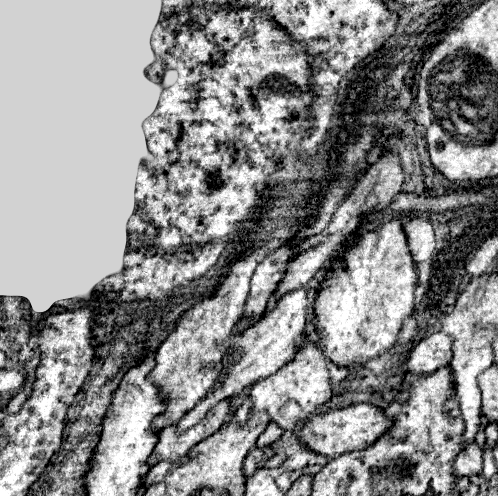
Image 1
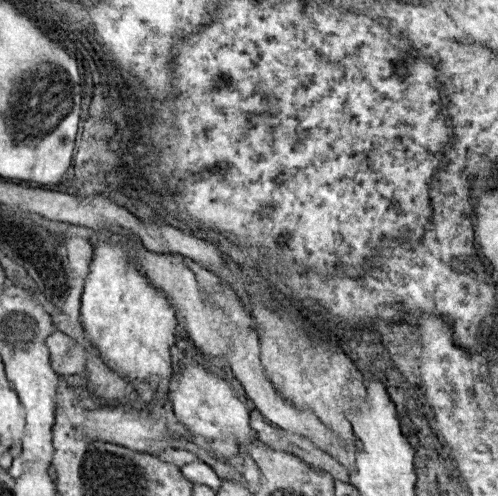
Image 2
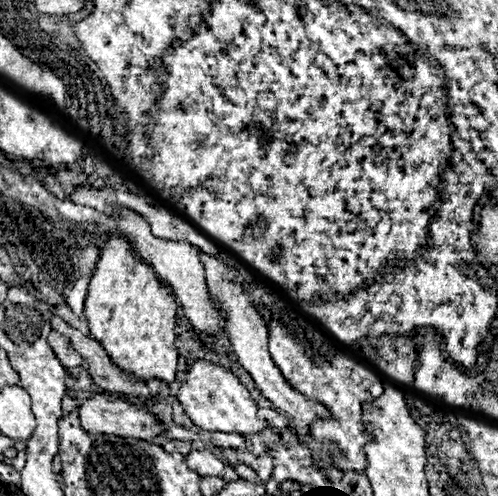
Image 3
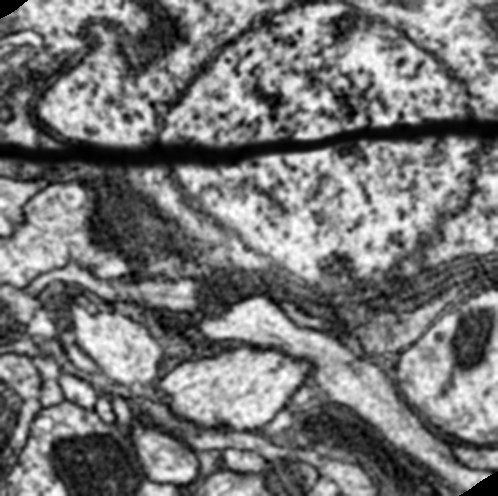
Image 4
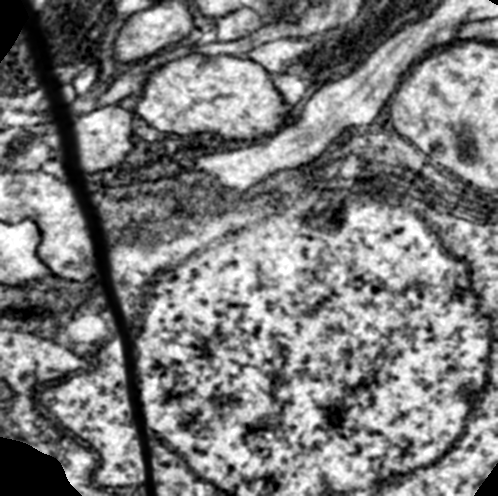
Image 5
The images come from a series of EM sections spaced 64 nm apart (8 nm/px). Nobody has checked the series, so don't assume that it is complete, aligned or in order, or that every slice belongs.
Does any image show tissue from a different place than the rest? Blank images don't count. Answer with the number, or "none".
none

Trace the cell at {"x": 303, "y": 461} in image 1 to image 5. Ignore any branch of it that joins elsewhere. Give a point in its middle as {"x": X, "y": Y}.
{"x": 86, "y": 78}

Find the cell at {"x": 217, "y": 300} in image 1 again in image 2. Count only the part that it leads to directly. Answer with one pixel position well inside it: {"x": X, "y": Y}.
{"x": 313, "y": 377}

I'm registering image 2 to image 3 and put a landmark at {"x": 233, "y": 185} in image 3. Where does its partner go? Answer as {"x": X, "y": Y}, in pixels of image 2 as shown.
{"x": 241, "y": 172}

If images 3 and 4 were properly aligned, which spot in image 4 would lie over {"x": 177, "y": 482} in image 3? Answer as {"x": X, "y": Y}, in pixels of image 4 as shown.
{"x": 72, "y": 425}

